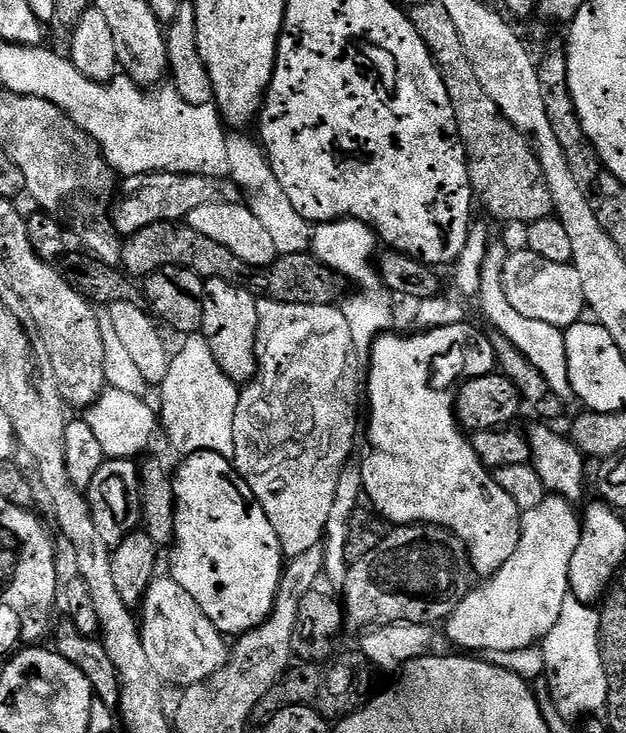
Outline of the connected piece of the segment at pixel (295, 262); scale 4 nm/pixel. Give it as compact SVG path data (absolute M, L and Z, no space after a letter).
M158 222L154 226L146 226L146 230L138 230L134 235L127 237L123 245L122 268L132 278L147 278L151 272L163 268L188 268L204 280L230 282L239 288L248 289L253 294L287 304L335 305L345 295L344 277L331 272L311 251L281 256L268 269L261 271L242 262L242 258L230 254L230 250L226 250L222 242L214 242L214 238L198 234L198 230L194 230L187 222Z

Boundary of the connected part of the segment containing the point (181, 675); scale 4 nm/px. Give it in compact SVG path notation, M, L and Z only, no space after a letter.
M171 578L153 580L147 594L144 595L142 611L144 613L139 613L138 616L142 646L146 646L146 655L158 673L158 678L163 680L165 685L177 684L177 689L180 690L189 688L191 684L210 678L222 665L228 663L230 644L224 633L216 629L214 622L210 622L206 614L202 614L202 606L198 606L198 602L194 602L194 598L190 598L190 594L186 594L186 590L182 590L182 586L178 586L176 580Z

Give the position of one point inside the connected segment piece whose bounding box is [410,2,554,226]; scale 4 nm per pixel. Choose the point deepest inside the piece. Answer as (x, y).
(506, 177)

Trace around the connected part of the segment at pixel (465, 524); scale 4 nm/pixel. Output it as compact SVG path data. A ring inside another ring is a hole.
M471 322L420 330L416 334L385 334L372 344L372 365L366 368L366 404L372 407L368 444L372 449L362 460L364 496L389 525L435 524L445 528L467 546L473 573L487 578L514 554L520 541L522 513L514 498L498 486L495 475L485 468L471 439L462 431L456 418L456 394L464 381L490 375L497 367L497 358L489 333L479 332Z

